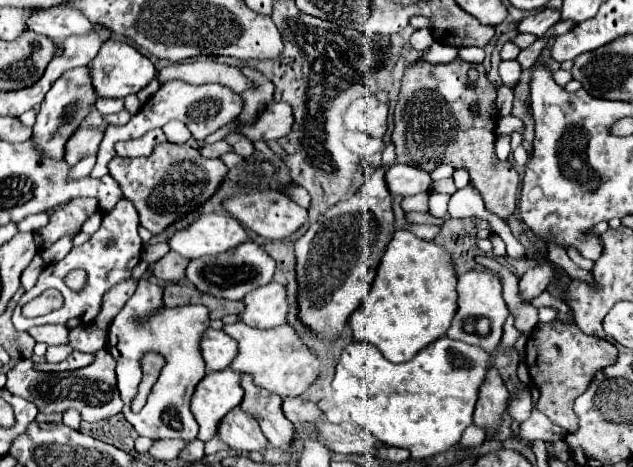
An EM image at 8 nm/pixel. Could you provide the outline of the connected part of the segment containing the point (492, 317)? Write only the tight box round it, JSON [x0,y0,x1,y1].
[447,270,509,358]

